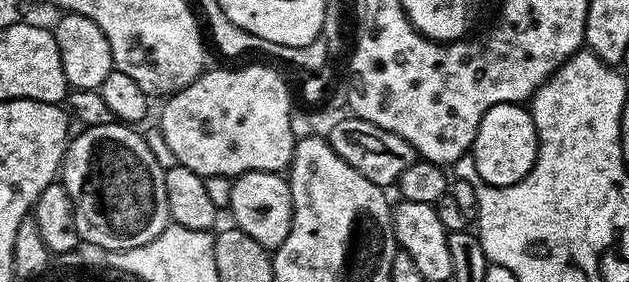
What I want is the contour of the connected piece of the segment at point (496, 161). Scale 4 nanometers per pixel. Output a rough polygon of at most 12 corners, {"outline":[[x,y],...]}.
{"outline":[[503,102],[482,116],[470,160],[509,186],[536,163],[531,113]]}

